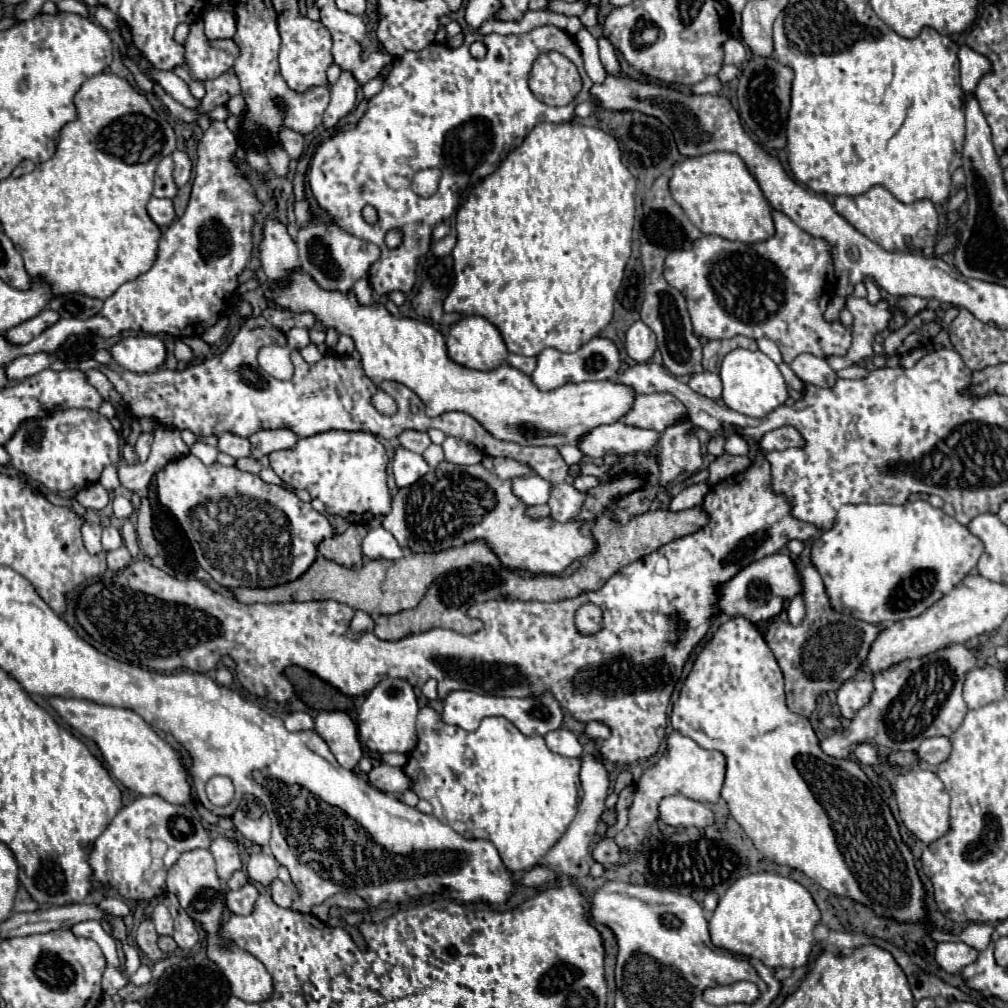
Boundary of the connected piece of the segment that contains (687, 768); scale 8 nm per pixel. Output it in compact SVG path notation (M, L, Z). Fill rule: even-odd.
M673 730L667 738L665 754L659 758L659 762L655 766L645 770L643 776L639 778L639 782L637 782L639 788L637 788L633 804L629 808L629 824L625 826L625 830L621 830L615 836L615 842L621 846L621 850L639 850L649 824L653 820L657 820L655 812L657 812L657 804L661 798L671 796L671 794L683 794L691 800L713 804L721 796L723 778L725 778L725 756L721 752L717 752L717 750L709 752L709 750L701 748L693 738Z

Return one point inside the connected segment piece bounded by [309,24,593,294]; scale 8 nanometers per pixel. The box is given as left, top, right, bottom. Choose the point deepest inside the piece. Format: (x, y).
(441, 108)

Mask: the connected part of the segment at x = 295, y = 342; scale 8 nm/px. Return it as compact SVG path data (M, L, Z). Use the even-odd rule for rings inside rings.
M303 328L289 330L285 336L287 336L287 348L289 348L289 350L301 350L301 348L305 348L305 346L311 344L309 332L303 330Z

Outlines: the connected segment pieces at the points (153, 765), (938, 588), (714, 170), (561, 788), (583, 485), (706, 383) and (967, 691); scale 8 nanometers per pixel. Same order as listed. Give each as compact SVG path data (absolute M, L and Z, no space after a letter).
M49 698L49 706L59 714L59 718L69 724L79 734L91 738L103 752L111 774L129 790L143 796L161 796L171 804L185 804L189 800L189 782L183 770L183 762L177 752L157 736L157 732L133 710L97 704L79 698Z
M925 500L901 506L847 504L837 512L835 526L815 540L811 548L811 562L823 578L827 596L831 598L831 606L835 606L835 610L849 610L859 620L881 624L919 616L977 566L983 550L983 542L971 534L967 526L947 516L941 508L933 508Z
M711 152L677 162L669 180L669 190L685 216L703 232L745 244L761 242L775 234L771 206L763 196L755 176L733 152Z
M423 706L417 714L419 742L403 766L411 790L431 802L433 816L451 826L469 840L489 840L495 844L509 872L531 870L543 854L563 836L577 814L579 802L579 771L581 758L565 758L553 754L543 736L525 736L507 718L483 718L475 732L445 724L441 714L431 706Z
M577 476L576 478L580 478L579 480L575 480L574 486L581 493L587 493L587 491L599 484L600 479L594 476Z
M701 372L701 374L695 374L691 380L689 380L689 386L691 390L711 398L711 400L717 400L721 398L721 390L723 390L723 382L719 378L717 372Z
M985 666L971 670L963 688L963 698L969 708L985 706L987 702L1001 698L1001 670Z

